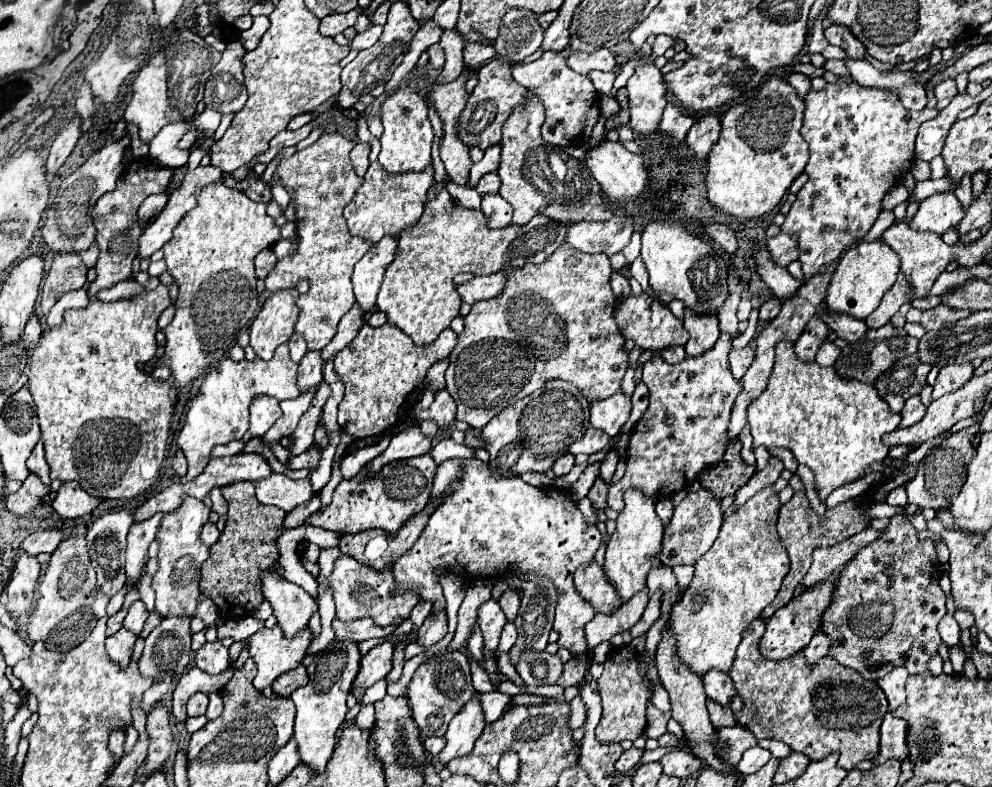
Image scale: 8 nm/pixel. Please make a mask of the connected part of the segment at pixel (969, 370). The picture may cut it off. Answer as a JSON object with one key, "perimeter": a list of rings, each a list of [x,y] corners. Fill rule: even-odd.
{"perimeter":[[[966,362],[966,364],[948,364],[948,366],[940,368],[938,378],[934,382],[934,390],[932,390],[932,400],[940,398],[948,392],[956,392],[972,376],[974,376],[974,366],[970,362]]]}

